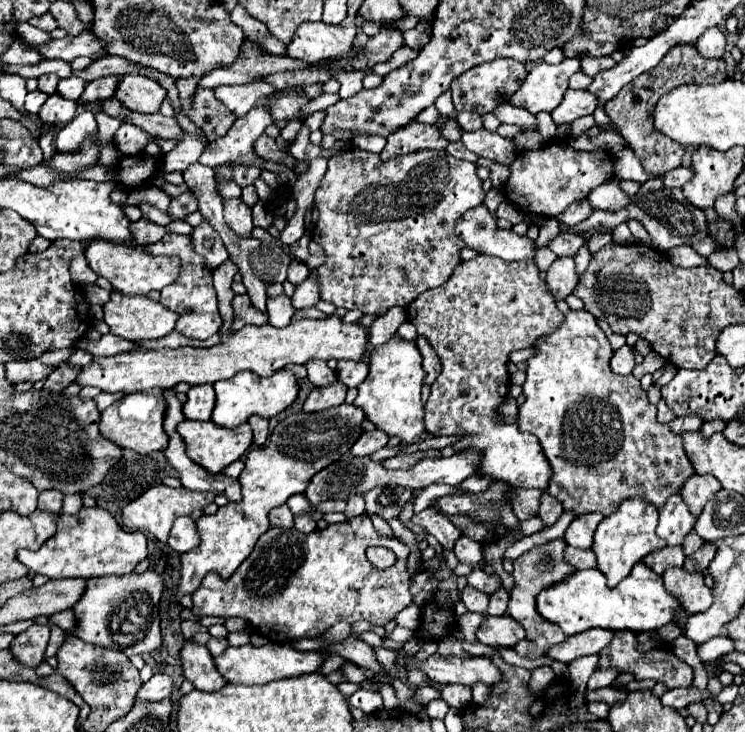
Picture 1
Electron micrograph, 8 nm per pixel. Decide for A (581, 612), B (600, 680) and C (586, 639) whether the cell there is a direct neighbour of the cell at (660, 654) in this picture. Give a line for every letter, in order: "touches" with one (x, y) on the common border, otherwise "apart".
A: touches (627, 631)
B: touches (609, 668)
C: touches (607, 644)

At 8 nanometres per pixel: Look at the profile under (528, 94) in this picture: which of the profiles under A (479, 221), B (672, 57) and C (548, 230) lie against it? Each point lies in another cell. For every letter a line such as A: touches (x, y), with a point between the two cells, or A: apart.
A: apart
B: apart
C: apart

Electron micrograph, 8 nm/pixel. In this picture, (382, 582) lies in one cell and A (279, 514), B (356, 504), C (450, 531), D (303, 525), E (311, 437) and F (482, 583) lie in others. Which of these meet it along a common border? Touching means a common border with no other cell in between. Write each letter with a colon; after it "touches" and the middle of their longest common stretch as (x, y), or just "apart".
A: touches (281, 527)
B: touches (357, 516)
C: apart
D: touches (303, 532)
E: touches (235, 570)
F: apart

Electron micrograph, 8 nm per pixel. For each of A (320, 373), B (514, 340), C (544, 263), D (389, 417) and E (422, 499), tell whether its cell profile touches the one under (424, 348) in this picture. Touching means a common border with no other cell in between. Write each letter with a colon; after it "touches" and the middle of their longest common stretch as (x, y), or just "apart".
A: apart
B: touches (436, 354)
C: apart
D: touches (421, 361)
E: apart

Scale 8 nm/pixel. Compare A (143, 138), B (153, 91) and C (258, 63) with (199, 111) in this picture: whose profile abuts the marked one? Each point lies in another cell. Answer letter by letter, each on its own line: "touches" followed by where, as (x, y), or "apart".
A: apart
B: apart
C: touches (205, 88)

